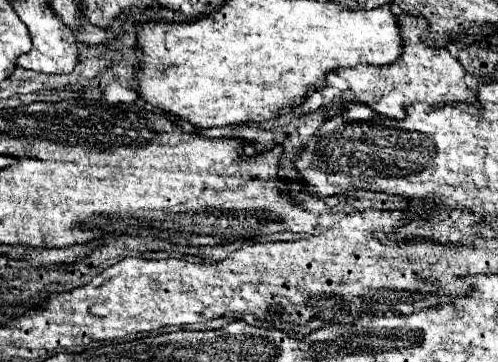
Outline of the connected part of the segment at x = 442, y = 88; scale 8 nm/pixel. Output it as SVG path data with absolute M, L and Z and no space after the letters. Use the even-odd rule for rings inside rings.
M400 15L398 23L402 23L402 39L404 39L404 55L400 61L386 65L386 67L374 67L374 65L358 65L350 69L336 71L340 77L344 77L350 83L352 93L356 99L370 109L374 109L380 115L402 119L406 117L406 105L412 105L414 101L442 107L452 103L470 103L478 105L476 95L468 89L464 81L464 67L448 55L446 49L434 49L424 43L424 37L428 35L426 21L418 21L418 17L412 15Z

